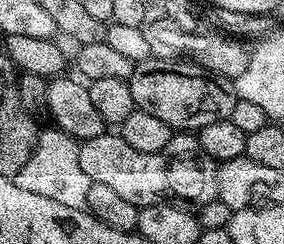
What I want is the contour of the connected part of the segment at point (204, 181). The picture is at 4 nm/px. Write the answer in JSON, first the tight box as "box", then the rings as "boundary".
{"box":[79,130,217,210],"boundary":[[[105,130],[97,138],[89,138],[79,145],[81,170],[89,174],[91,183],[110,186],[125,202],[133,202],[139,209],[154,204],[177,204],[197,210],[205,202],[216,200],[217,162],[201,150],[198,135],[175,134],[165,150],[141,154],[121,134],[114,136],[111,132],[114,131]]]}

